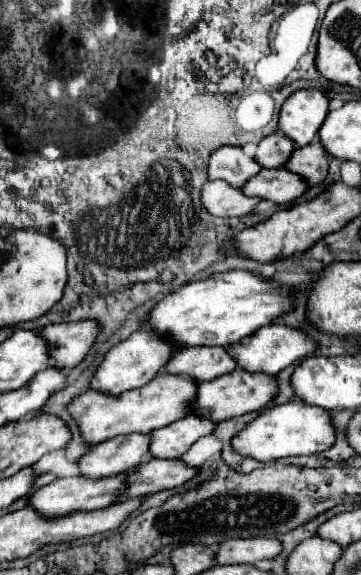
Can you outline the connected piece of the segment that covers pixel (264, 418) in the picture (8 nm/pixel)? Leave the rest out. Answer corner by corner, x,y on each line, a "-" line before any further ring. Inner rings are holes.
291,400
287,404
273,406
261,412
245,430
241,430
233,438
233,448
243,456
257,458
261,462
271,462
285,456
317,454
321,450
329,450
333,442
335,426
331,420
331,412
325,412
319,406
309,406
301,400

